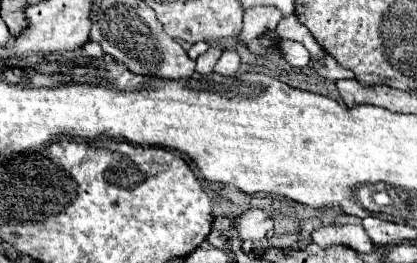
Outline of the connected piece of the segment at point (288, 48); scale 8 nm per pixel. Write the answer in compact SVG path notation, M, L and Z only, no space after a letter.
M280 40L280 48L282 48L282 56L286 58L286 62L292 64L292 66L296 66L296 68L304 68L308 64L308 60L310 60L310 54L298 42Z

